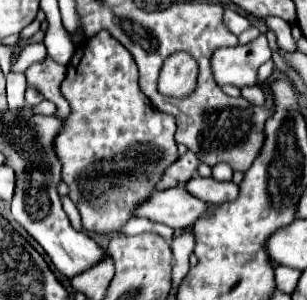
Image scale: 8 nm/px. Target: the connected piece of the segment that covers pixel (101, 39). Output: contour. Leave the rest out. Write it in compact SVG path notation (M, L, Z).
M98 33L76 49L60 91L72 105L66 125L62 125L62 133L56 137L56 153L62 161L62 181L70 187L68 197L78 207L86 231L114 233L130 219L130 209L154 191L166 165L178 159L174 117L152 107L138 87L138 67L134 57L114 37L110 37L110 33Z

